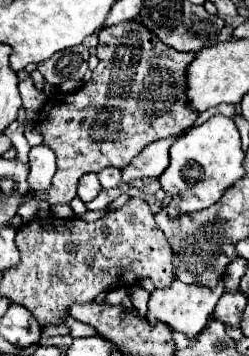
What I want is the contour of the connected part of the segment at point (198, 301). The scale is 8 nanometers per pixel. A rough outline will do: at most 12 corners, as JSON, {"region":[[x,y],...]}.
{"region":[[173,281],[149,297],[147,321],[195,337],[223,295]]}

